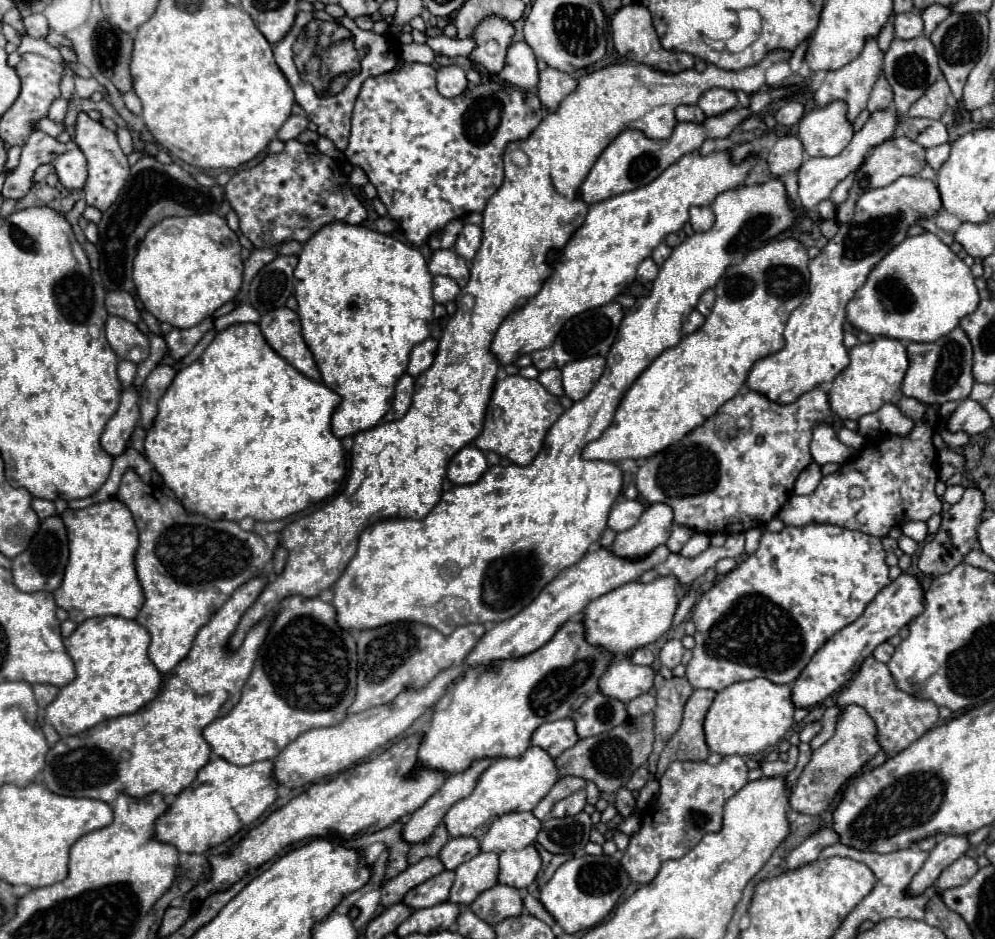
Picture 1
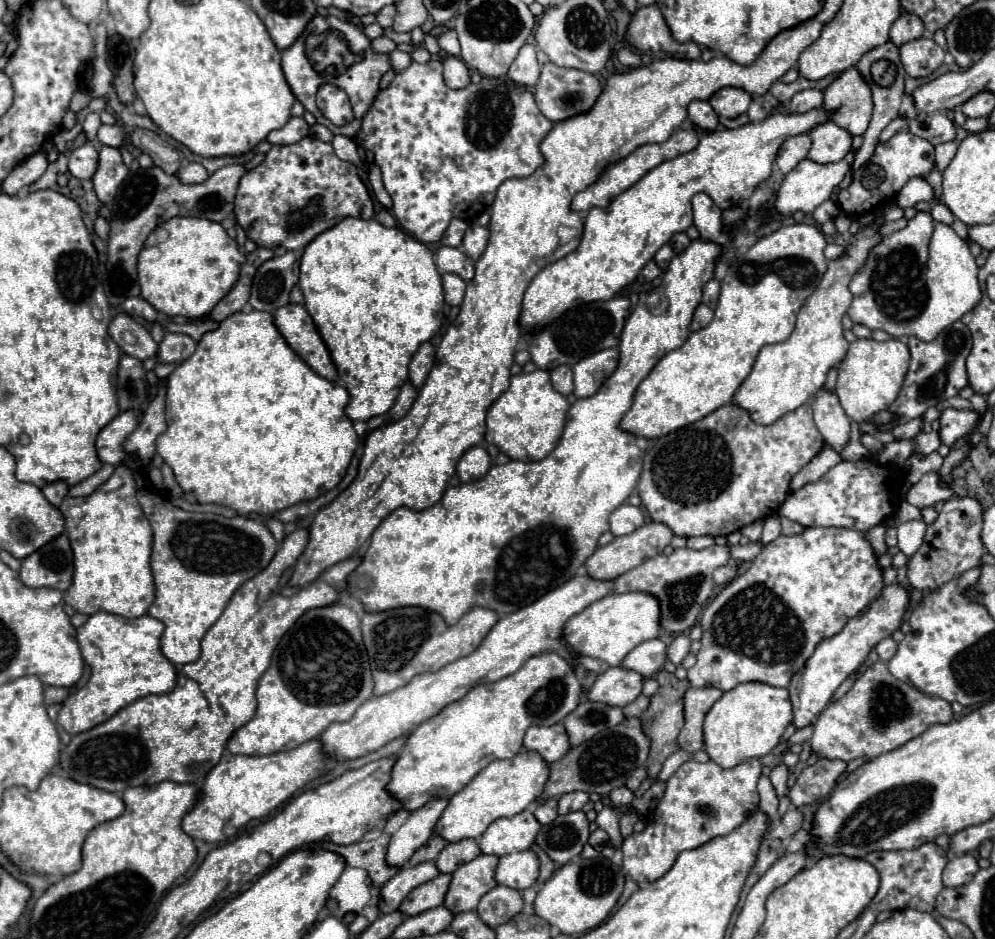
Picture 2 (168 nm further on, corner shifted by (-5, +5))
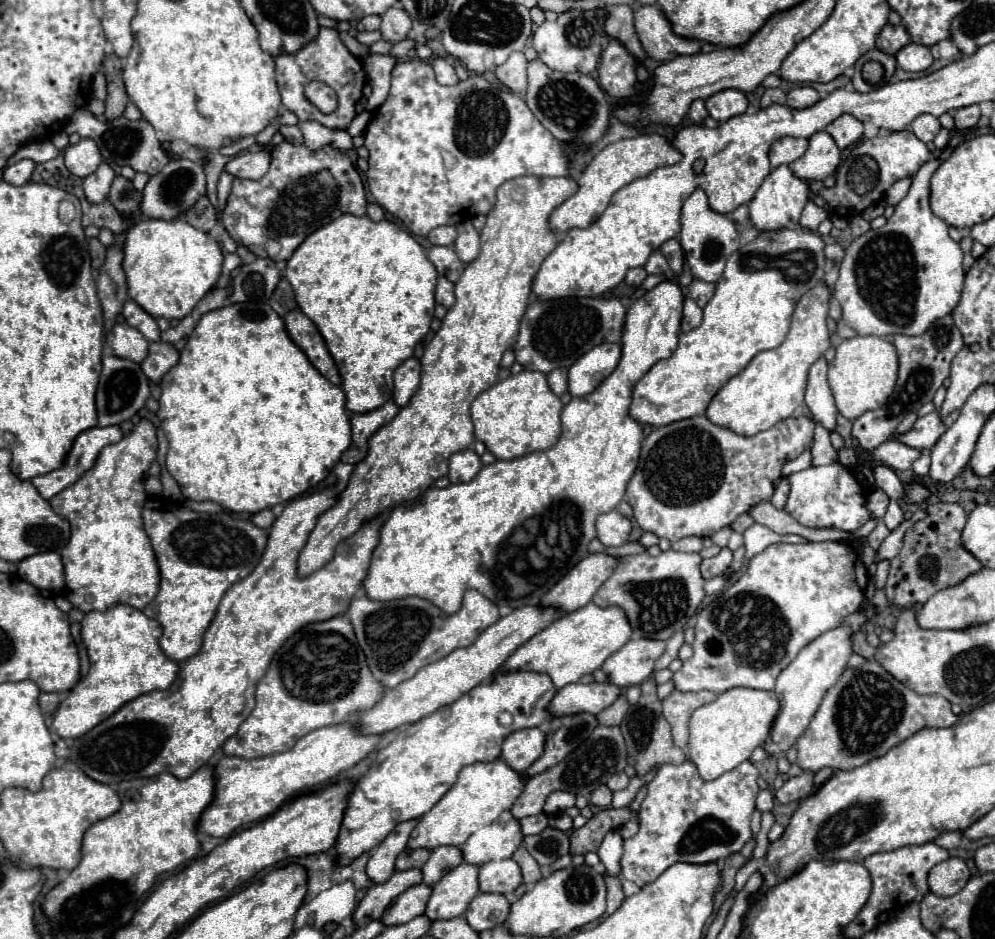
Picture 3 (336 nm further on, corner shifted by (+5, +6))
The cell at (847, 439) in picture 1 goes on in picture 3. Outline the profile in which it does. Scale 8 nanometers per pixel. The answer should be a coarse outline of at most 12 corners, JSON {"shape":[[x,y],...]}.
{"shape":[[888,439],[872,451],[894,471],[906,471],[918,449]]}

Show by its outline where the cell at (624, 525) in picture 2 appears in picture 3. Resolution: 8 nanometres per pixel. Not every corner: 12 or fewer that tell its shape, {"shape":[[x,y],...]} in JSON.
{"shape":[[618,511],[596,519],[602,545],[620,547],[632,525]]}

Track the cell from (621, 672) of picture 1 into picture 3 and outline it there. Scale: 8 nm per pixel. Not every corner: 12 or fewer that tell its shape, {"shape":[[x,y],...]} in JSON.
{"shape":[[572,683],[554,695],[550,715],[598,715],[620,695],[612,683]]}

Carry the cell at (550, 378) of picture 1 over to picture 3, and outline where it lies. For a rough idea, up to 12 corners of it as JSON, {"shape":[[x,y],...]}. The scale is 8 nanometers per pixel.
{"shape":[[568,369],[548,373],[548,385],[556,395],[568,389]]}

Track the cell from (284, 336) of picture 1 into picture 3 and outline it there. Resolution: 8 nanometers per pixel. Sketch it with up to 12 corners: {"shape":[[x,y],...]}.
{"shape":[[290,311],[286,329],[310,363],[340,385],[336,363],[314,323]]}

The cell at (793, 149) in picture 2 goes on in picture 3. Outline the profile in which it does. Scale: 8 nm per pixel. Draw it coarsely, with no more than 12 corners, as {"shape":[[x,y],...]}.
{"shape":[[782,137],[770,149],[772,167],[794,163],[808,139]]}

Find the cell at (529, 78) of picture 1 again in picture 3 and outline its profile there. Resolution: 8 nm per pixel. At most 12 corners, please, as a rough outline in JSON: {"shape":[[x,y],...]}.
{"shape":[[516,51],[496,67],[496,77],[514,93],[526,89],[526,57]]}

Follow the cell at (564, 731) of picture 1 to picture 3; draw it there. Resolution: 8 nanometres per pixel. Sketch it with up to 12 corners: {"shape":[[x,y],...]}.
{"shape":[[538,727],[514,731],[500,757],[522,773],[542,755],[546,735]]}

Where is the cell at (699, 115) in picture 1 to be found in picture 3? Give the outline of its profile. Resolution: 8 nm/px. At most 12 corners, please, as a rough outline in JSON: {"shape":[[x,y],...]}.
{"shape":[[702,99],[692,103],[688,115],[694,123],[708,117]]}

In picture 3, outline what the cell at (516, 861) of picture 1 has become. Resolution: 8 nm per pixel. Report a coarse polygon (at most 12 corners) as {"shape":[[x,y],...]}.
{"shape":[[490,861],[480,867],[480,893],[506,895],[522,883],[518,863]]}

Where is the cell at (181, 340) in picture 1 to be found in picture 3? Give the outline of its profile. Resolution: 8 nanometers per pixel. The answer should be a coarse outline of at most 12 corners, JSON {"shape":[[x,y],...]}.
{"shape":[[166,341],[150,343],[144,375],[160,383],[180,353]]}

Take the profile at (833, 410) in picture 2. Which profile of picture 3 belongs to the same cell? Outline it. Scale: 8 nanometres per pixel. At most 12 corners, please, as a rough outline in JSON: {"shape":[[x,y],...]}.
{"shape":[[820,357],[808,373],[806,405],[828,431],[836,403]]}

